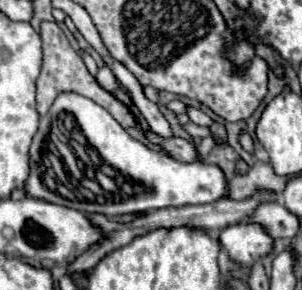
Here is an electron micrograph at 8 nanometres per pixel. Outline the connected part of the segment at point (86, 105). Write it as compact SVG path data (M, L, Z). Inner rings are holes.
M63 92L57 96L57 100L53 102L53 108L41 118L41 124L39 124L39 130L33 138L33 144L31 144L31 176L25 184L25 190L29 196L33 198L41 198L41 200L49 200L53 204L65 204L65 206L71 206L71 208L79 208L81 212L101 212L105 216L117 216L117 214L143 214L143 212L149 212L149 210L157 210L157 208L167 208L167 206L191 206L191 204L213 204L217 202L219 198L225 198L229 196L229 184L227 184L227 178L225 178L225 172L217 166L217 164L209 164L209 162L189 162L189 164L183 164L183 162L177 162L157 150L151 150L147 148L145 144L133 140L127 130L123 130L119 126L119 122L105 110L101 108L99 104L95 104L93 100L85 98L85 96L77 96L77 94L71 94L71 92ZM63 112L69 112L73 114L77 126L81 128L81 132L85 134L87 142L101 154L101 158L111 166L115 168L117 172L121 172L127 180L131 180L131 186L125 186L125 194L123 198L115 198L105 204L93 204L93 202L67 202L63 196L59 194L53 194L45 182L43 182L43 176L41 176L41 170L39 170L39 162L41 162L41 148L49 136L49 128L51 128L51 122L57 120Z

